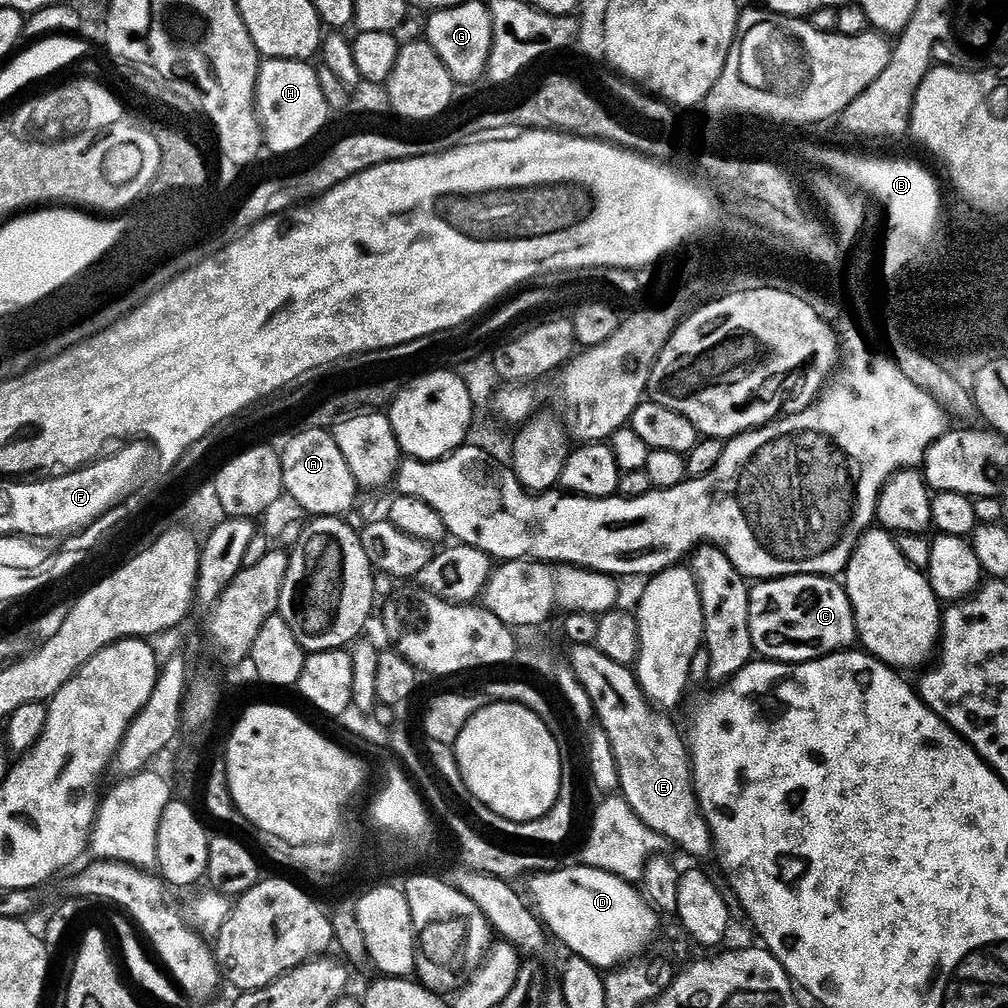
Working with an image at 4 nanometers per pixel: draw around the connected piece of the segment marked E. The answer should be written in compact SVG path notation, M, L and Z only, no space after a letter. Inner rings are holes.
M576 646L571 651L570 663L577 680L592 699L599 727L609 736L623 798L650 830L668 839L669 845L677 844L686 855L700 860L711 857L714 852L712 832L696 799L690 749L682 732L664 717L667 715L653 707L629 665L612 661L596 646Z

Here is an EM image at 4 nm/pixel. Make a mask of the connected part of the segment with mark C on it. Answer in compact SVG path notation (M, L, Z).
M781 576L779 580L762 580L751 585L748 593L750 598L750 638L757 657L766 660L775 660L778 664L805 664L811 660L821 660L823 656L835 656L843 653L853 643L857 643L856 635L856 615L852 609L852 603L848 597L848 592L844 589L843 583L839 579L831 576Z

